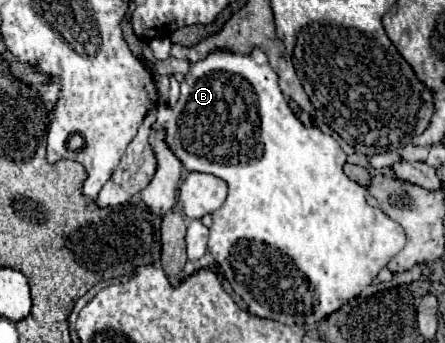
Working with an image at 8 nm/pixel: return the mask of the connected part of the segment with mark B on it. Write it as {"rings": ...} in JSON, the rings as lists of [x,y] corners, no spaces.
{"rings":[[[254,48],[254,50],[250,50],[248,54],[236,54],[236,52],[230,52],[230,50],[212,50],[204,60],[198,60],[198,62],[194,62],[192,66],[190,66],[190,72],[184,76],[184,80],[180,82],[180,98],[178,98],[178,102],[174,104],[174,106],[168,106],[168,104],[160,104],[158,106],[158,116],[156,116],[156,122],[152,124],[152,130],[158,130],[158,128],[164,128],[166,130],[166,144],[170,146],[170,150],[172,150],[172,154],[182,162],[182,166],[190,172],[190,170],[196,170],[196,172],[206,172],[206,174],[212,174],[212,176],[218,176],[218,178],[222,178],[226,184],[228,184],[228,198],[226,198],[226,202],[224,202],[224,206],[222,208],[218,208],[214,214],[212,214],[212,226],[210,226],[210,238],[208,238],[208,252],[212,254],[212,258],[214,258],[214,262],[224,270],[224,276],[226,276],[226,280],[230,282],[230,286],[232,286],[232,290],[238,294],[238,296],[242,296],[242,300],[250,306],[250,314],[254,314],[254,316],[260,316],[260,318],[272,318],[272,320],[276,320],[276,322],[282,322],[282,324],[300,324],[300,326],[312,326],[314,322],[320,322],[322,318],[326,318],[326,316],[330,316],[332,312],[336,312],[340,306],[344,306],[348,300],[352,300],[352,298],[356,298],[366,286],[370,286],[370,282],[376,278],[376,274],[390,262],[390,258],[394,258],[400,250],[402,250],[402,246],[406,244],[406,236],[404,236],[404,230],[402,230],[402,226],[398,224],[398,222],[394,222],[392,218],[388,218],[386,214],[382,214],[380,212],[380,208],[374,208],[374,206],[370,206],[368,202],[366,202],[366,188],[362,188],[360,184],[356,184],[354,180],[350,180],[344,172],[342,172],[342,166],[344,166],[344,162],[346,162],[346,154],[342,152],[342,148],[340,148],[340,144],[332,138],[332,136],[328,136],[328,134],[324,134],[320,128],[304,128],[302,126],[302,122],[292,114],[292,110],[288,108],[288,102],[284,100],[284,94],[282,94],[282,90],[280,90],[280,86],[278,86],[278,76],[276,76],[276,72],[270,68],[270,64],[268,64],[268,58],[266,58],[266,54],[260,50],[260,48]]]}

